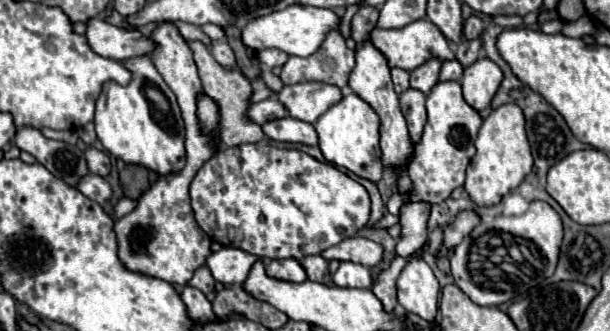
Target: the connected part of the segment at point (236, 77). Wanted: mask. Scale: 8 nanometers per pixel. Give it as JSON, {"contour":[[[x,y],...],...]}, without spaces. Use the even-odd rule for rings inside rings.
{"contour":[[[186,41],[188,47],[194,53],[194,61],[198,67],[198,75],[202,81],[204,91],[218,101],[220,111],[222,111],[222,143],[226,147],[236,147],[244,143],[258,143],[264,141],[266,135],[262,133],[262,127],[254,121],[248,119],[248,107],[250,107],[250,97],[252,97],[252,87],[250,81],[236,69],[226,69],[222,67],[208,51],[208,47],[202,41]]]}

